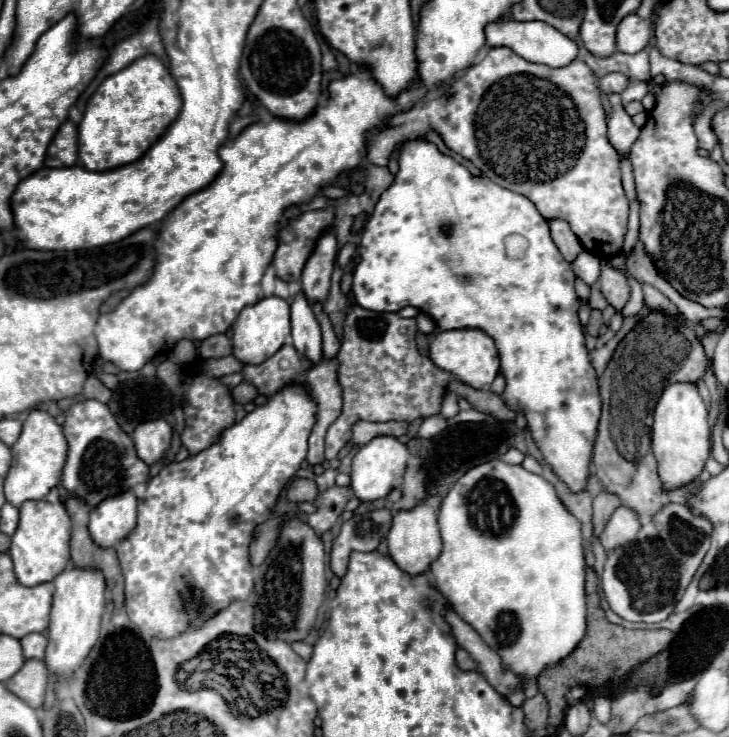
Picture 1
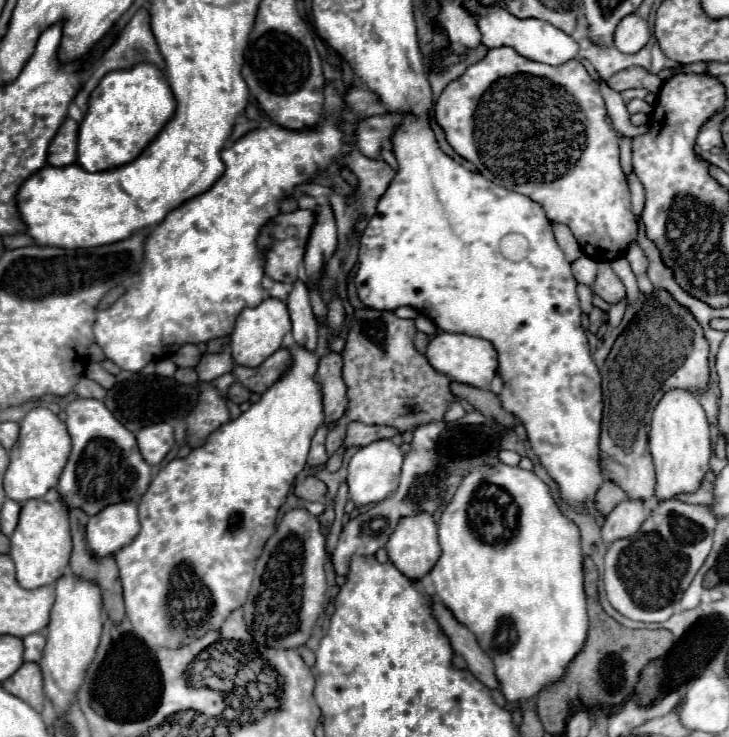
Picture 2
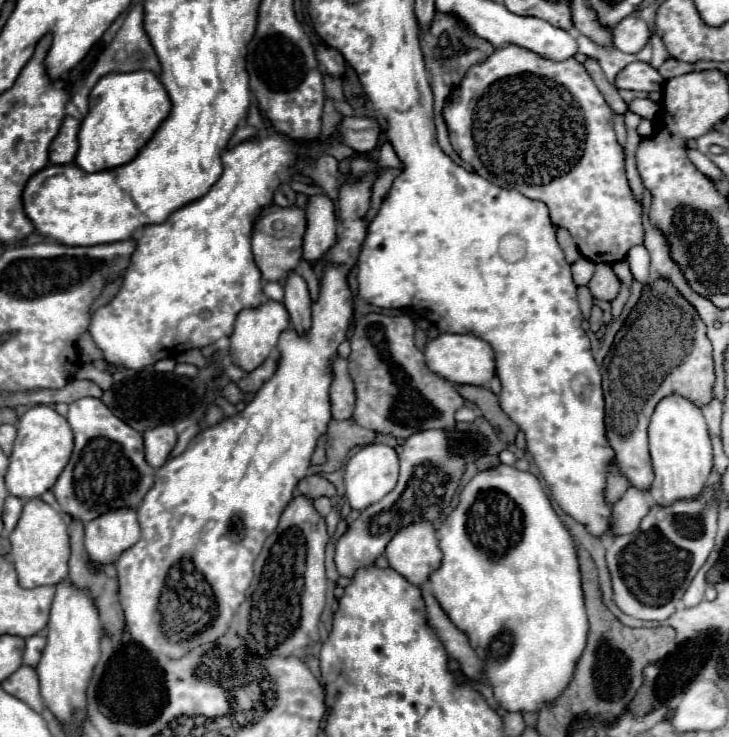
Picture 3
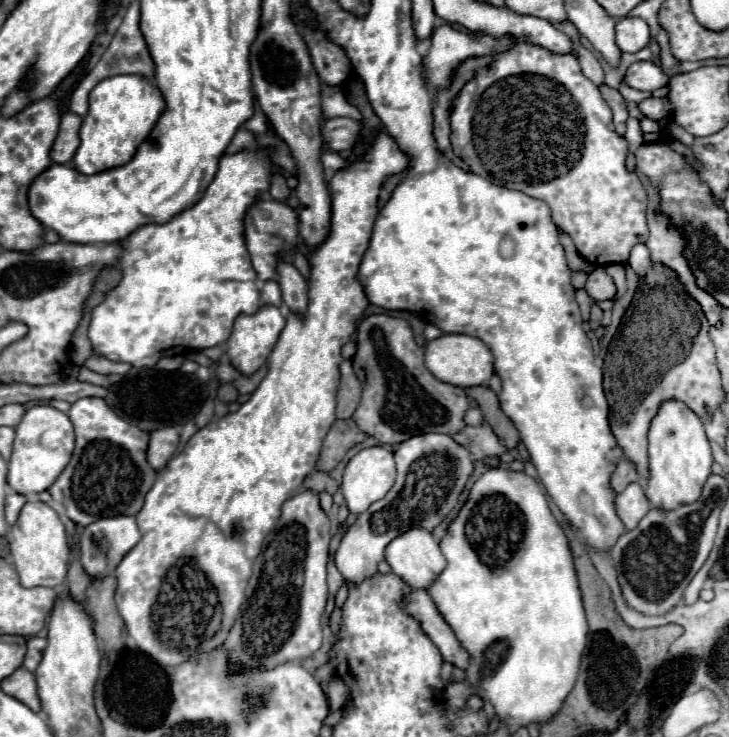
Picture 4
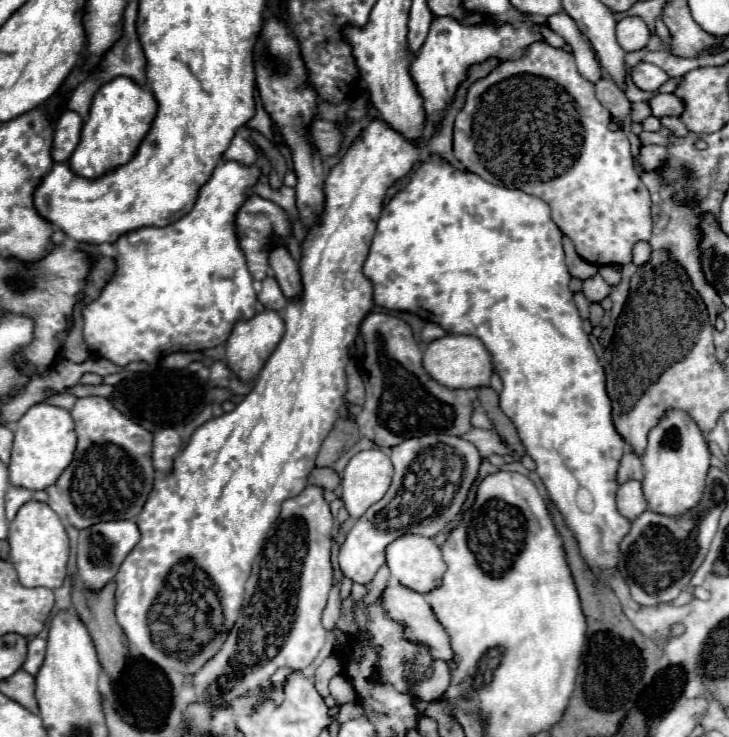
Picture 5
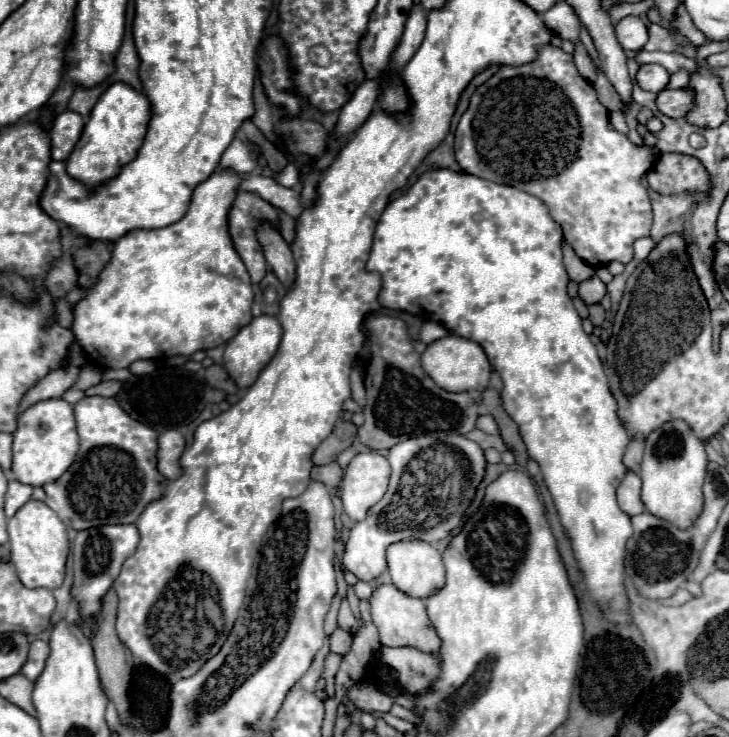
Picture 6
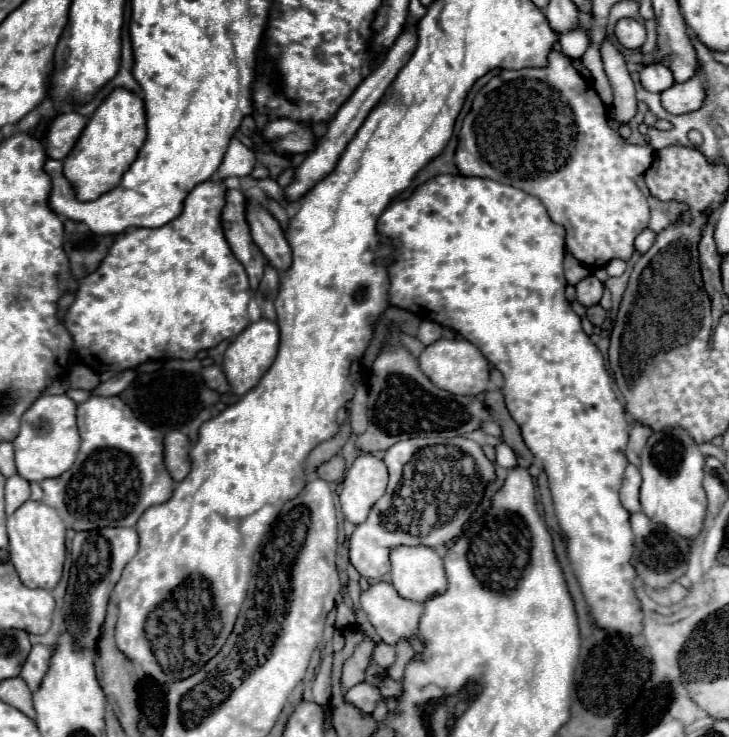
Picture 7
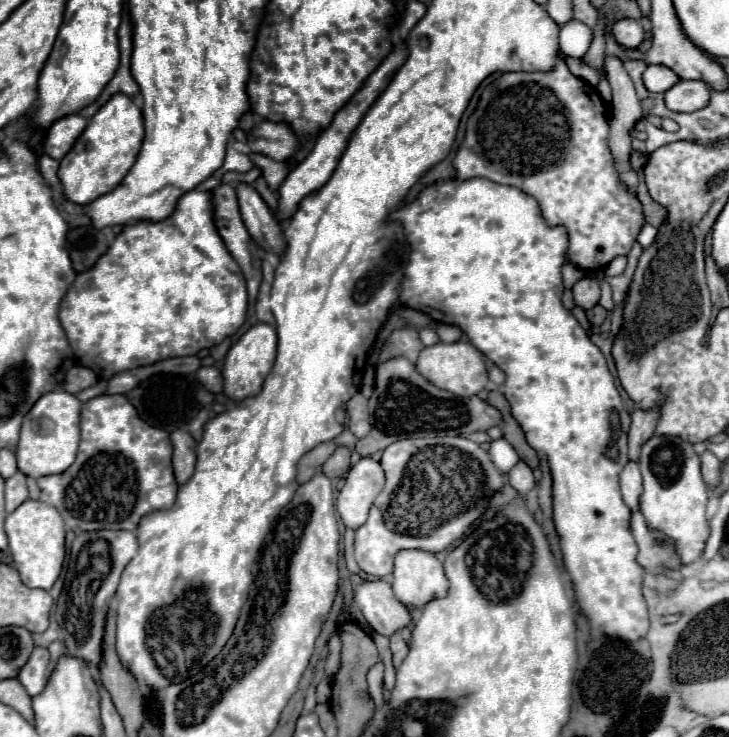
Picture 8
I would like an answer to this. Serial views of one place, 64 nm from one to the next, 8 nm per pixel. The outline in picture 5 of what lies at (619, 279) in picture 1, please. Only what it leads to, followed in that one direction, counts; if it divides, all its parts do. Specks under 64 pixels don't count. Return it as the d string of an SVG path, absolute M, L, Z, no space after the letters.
M594 274L592 278L584 280L582 292L590 302L602 302L612 292L612 286L600 274Z

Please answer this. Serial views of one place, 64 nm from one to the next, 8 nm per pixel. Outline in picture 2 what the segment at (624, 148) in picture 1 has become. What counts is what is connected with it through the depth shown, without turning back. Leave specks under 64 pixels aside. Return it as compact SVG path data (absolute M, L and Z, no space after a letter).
M600 80L600 92L606 102L606 110L608 110L608 116L612 120L612 126L618 138L634 138L646 132L646 126L634 126L630 122L630 114L626 110L626 104L622 102L622 96L614 92L612 88L608 88L604 80Z

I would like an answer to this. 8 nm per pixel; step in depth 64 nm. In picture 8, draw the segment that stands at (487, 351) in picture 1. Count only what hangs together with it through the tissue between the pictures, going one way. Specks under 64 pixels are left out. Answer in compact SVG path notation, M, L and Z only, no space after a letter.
M458 340L452 344L438 342L434 346L424 348L416 360L416 368L428 382L456 396L476 396L488 384L488 368L484 364L482 354L470 342L464 342L464 340Z

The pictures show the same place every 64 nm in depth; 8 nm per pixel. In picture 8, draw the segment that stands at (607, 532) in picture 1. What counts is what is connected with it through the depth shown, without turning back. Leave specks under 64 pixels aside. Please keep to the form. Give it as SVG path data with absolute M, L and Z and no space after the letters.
M628 462L620 474L620 488L622 488L622 500L626 506L636 512L640 510L638 498L642 494L642 474L636 462Z

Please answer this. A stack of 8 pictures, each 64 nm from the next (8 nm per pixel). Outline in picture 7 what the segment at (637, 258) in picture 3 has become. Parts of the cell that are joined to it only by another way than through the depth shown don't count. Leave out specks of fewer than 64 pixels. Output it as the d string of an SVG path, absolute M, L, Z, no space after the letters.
M644 230L644 232L636 238L636 242L634 242L636 252L638 252L640 256L646 254L646 250L650 250L650 246L654 244L654 238L656 238L656 234L654 234L652 230Z

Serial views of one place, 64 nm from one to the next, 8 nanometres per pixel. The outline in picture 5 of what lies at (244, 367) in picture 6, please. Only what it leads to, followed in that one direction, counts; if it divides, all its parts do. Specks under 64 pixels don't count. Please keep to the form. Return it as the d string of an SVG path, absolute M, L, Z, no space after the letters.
M264 310L250 320L240 320L234 326L234 330L226 342L226 360L228 360L230 370L236 372L240 376L240 380L244 380L244 382L250 382L252 378L256 378L260 374L262 366L266 364L268 356L280 342L282 334L284 334L284 322L276 310Z

